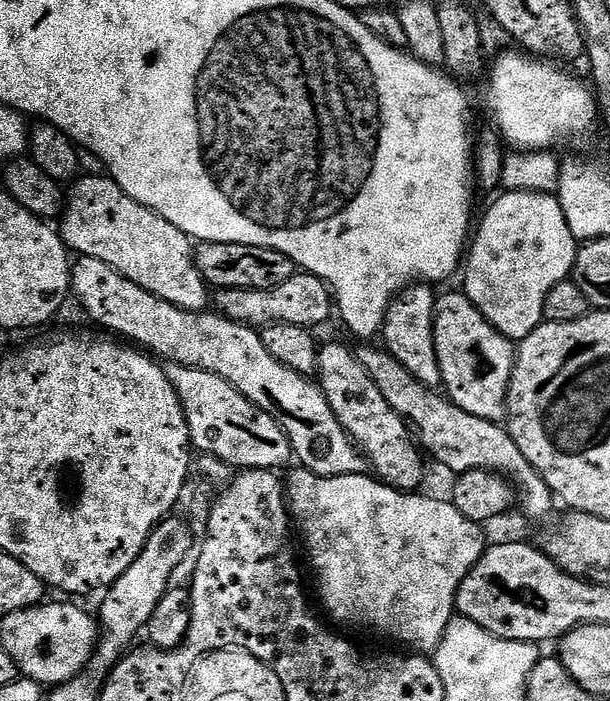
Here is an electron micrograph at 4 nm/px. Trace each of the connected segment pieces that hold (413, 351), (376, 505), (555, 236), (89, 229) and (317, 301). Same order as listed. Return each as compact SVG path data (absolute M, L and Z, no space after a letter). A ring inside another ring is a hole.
M428 287L420 294L407 294L403 292L392 301L388 313L384 316L382 337L386 343L387 351L401 364L406 371L425 388L436 390L441 387L440 367L436 357L436 343L432 340L434 327L434 313L436 311L437 297L433 289Z
M303 466L297 467L297 469L297 472L289 474L288 480L286 476L286 507L291 519L294 521L295 527L296 524L300 527L299 539L307 546L308 557L322 566L325 594L332 598L329 602L329 611L334 614L334 618L338 618L341 626L347 625L349 623L349 608L350 611L356 612L357 621L355 623L361 629L373 628L374 631L381 632L382 635L389 636L390 639L397 640L400 644L405 644L408 647L405 649L411 650L413 653L431 653L439 646L441 638L444 637L446 626L453 618L452 611L456 607L456 595L460 589L460 584L466 578L466 574L470 574L470 570L485 554L486 543L484 544L483 532L485 529L479 524L475 524L470 518L458 514L456 507L447 499L435 500L432 496L420 496L421 494L401 492L399 488L391 488L390 485L368 474L358 476L325 476L321 478L309 472ZM344 596L356 596L356 600L352 600L348 604L347 598Z
M505 191L503 195L489 206L488 213L480 220L480 229L477 232L475 229L471 237L466 263L462 268L462 291L497 332L513 342L519 342L525 340L544 320L546 294L550 294L554 286L571 277L578 241L570 234L570 228L562 214L562 206L555 195L546 192L509 191Z
M81 175L71 188L58 231L73 253L106 262L106 266L118 270L142 290L187 312L202 312L209 307L210 288L196 269L193 241L178 226L134 202L107 175Z
M300 270L286 282L266 292L249 292L246 288L219 289L214 296L214 308L219 315L237 320L240 324L249 326L293 324L312 330L315 329L315 324L326 323L331 312L333 315L334 300L330 295L329 285L312 273Z

